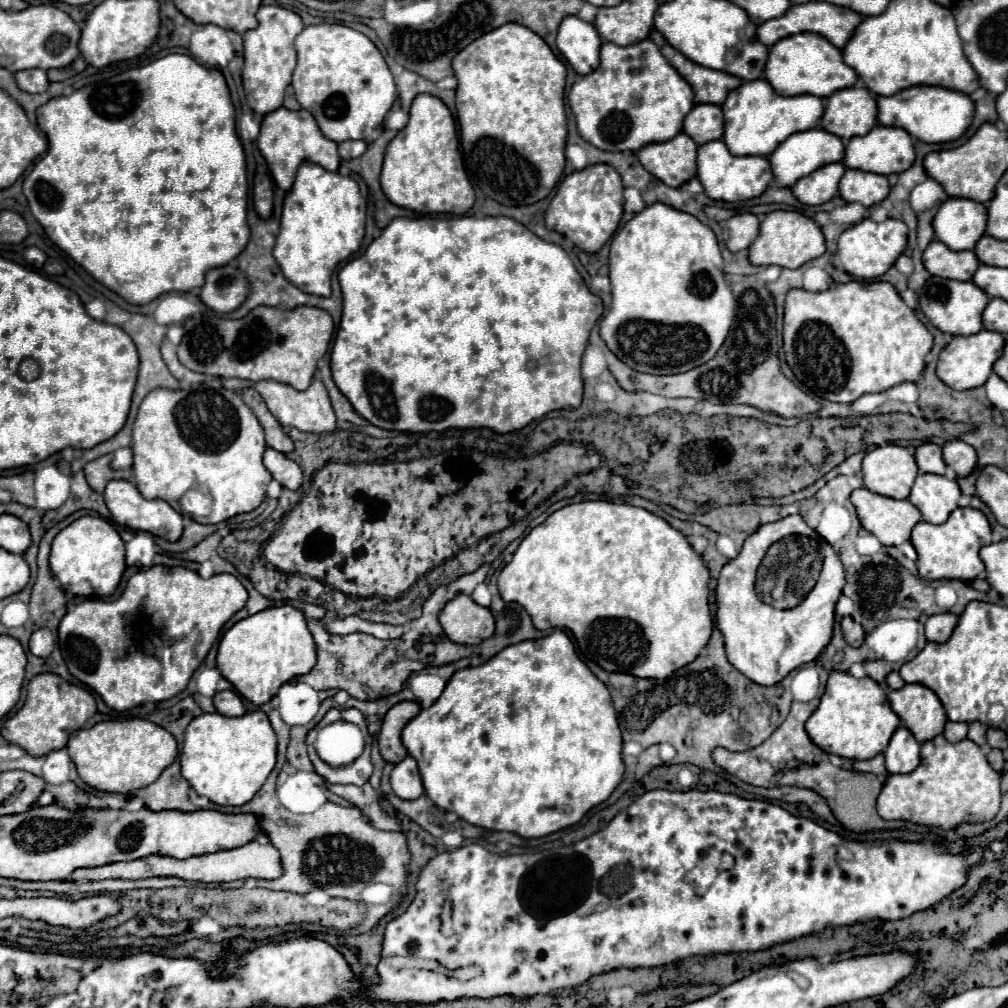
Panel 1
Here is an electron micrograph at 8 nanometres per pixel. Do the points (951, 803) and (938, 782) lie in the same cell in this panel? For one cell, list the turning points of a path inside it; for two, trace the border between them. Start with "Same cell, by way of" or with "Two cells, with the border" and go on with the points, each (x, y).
Same cell, by way of (953, 802)

